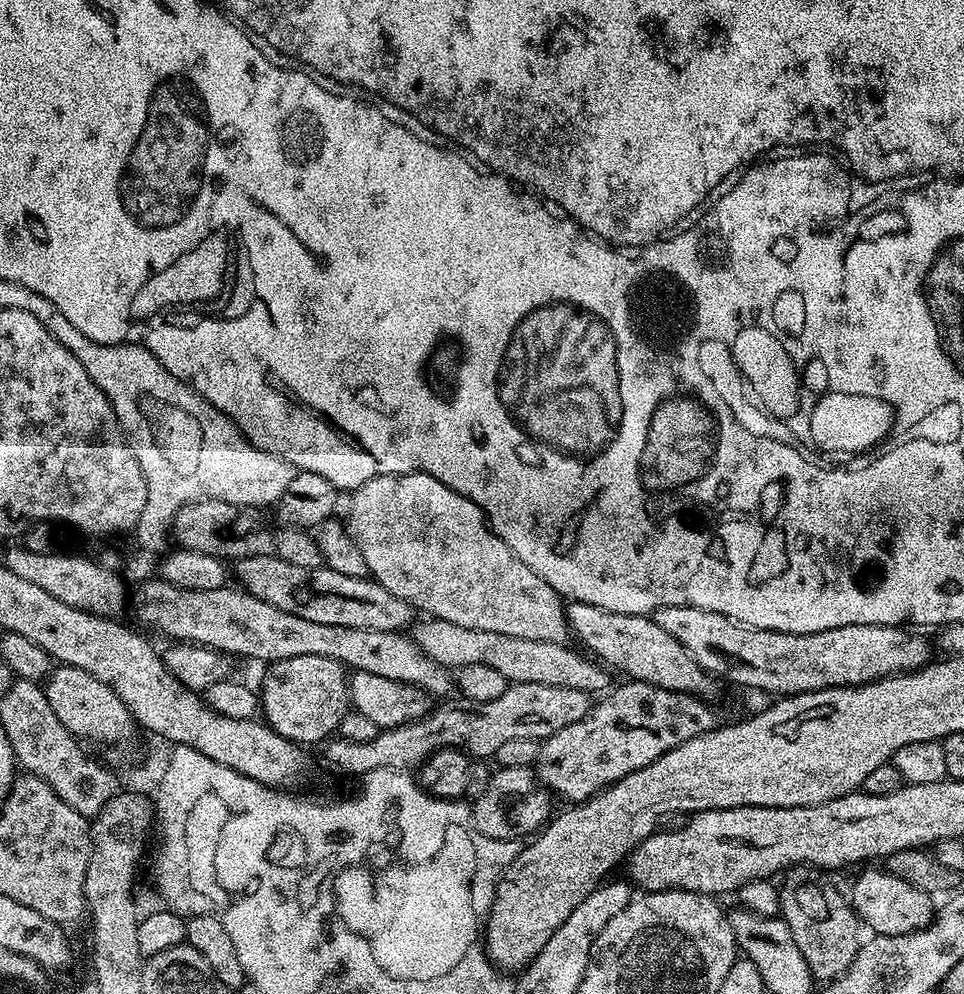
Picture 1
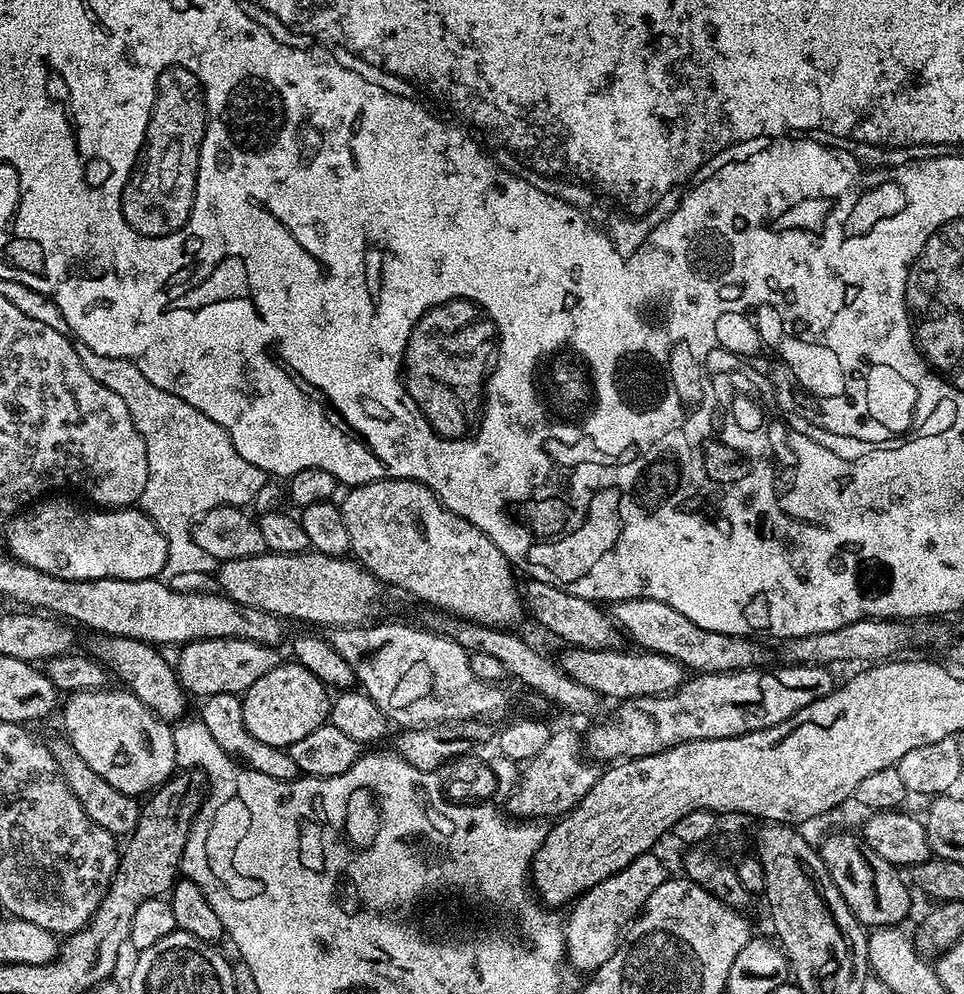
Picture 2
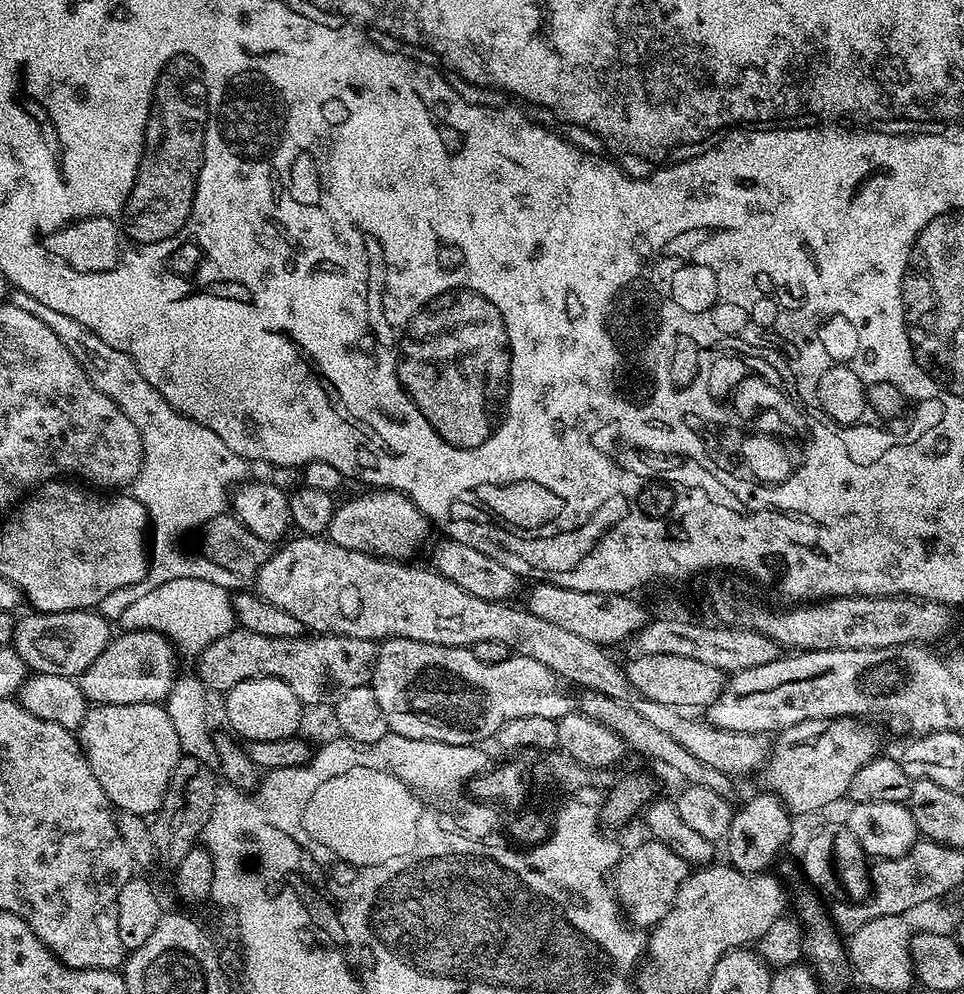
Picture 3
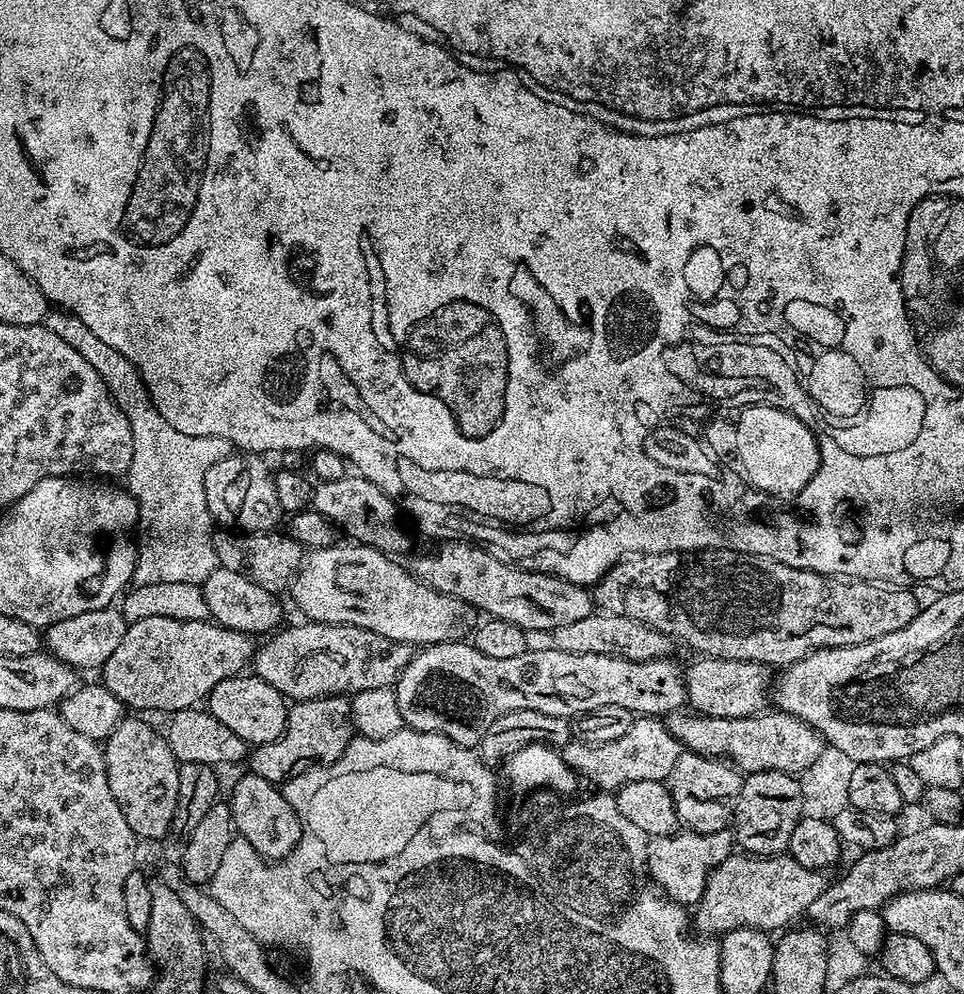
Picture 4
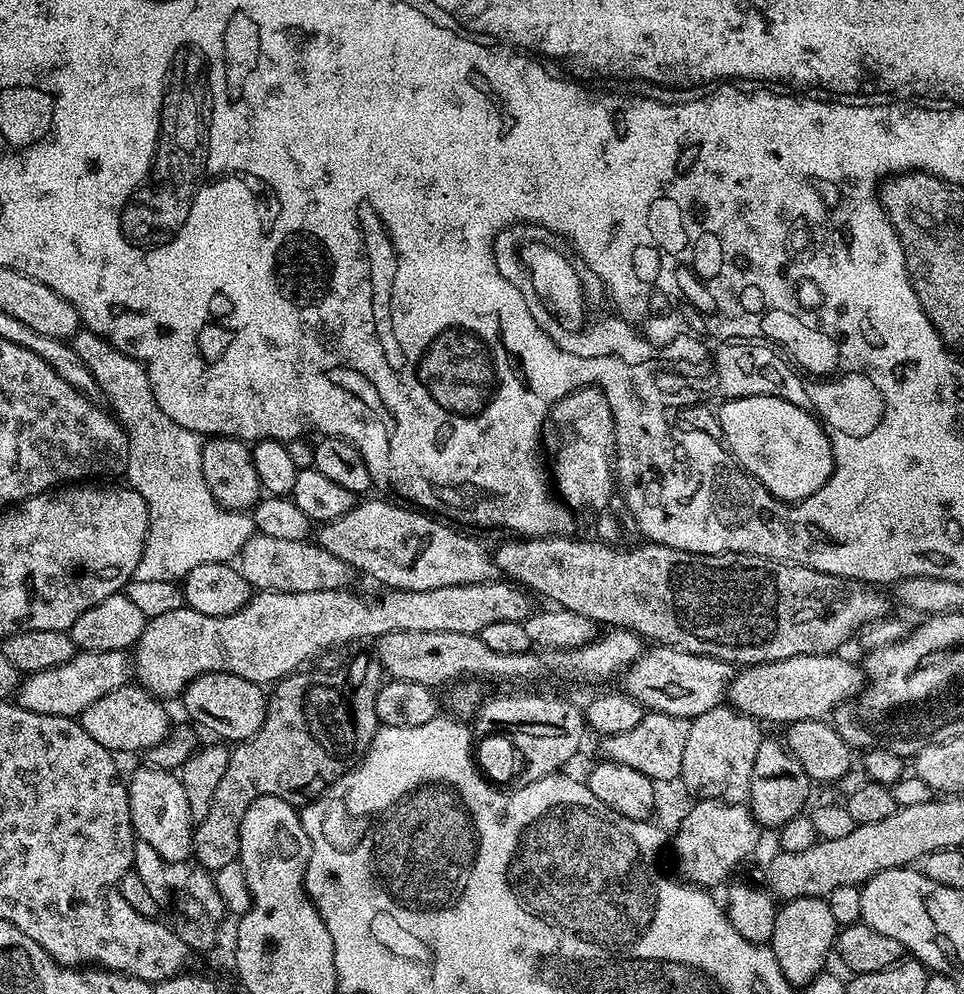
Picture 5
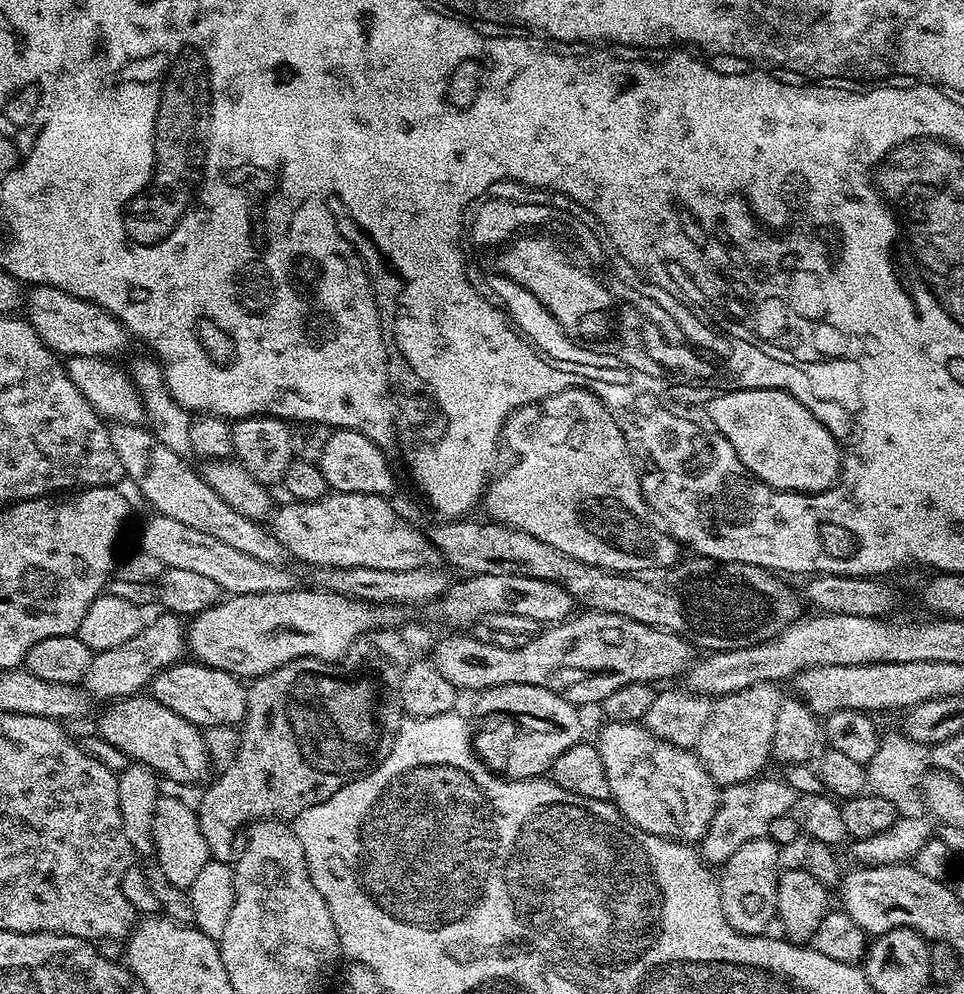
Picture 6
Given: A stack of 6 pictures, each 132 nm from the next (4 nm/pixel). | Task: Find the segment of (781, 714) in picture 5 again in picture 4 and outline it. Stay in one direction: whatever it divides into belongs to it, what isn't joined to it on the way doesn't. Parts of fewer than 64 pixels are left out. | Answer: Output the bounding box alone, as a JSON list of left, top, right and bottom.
[684,656,770,718]

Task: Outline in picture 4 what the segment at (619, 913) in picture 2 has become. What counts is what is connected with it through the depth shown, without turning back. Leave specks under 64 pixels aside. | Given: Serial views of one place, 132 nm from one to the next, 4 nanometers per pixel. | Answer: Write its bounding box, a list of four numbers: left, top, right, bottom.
[648,830,734,906]

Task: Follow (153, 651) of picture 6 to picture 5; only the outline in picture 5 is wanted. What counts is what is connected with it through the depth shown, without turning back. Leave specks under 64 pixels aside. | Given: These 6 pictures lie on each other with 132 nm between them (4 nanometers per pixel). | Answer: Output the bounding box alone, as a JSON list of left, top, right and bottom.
[18,650,130,718]

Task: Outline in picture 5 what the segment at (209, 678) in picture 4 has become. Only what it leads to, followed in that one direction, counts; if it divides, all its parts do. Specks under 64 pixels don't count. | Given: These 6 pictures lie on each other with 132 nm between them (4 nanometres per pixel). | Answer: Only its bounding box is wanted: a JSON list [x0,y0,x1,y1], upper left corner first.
[130,578,534,698]

